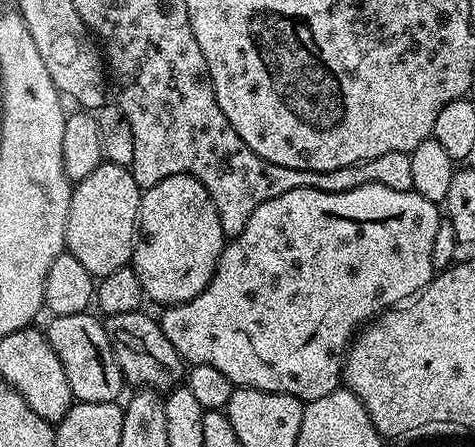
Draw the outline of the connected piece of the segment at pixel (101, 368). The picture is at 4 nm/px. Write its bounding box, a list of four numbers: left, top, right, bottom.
[44,314,124,403]

